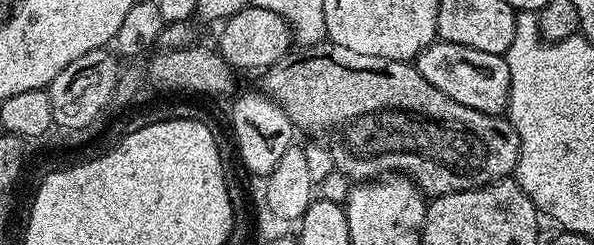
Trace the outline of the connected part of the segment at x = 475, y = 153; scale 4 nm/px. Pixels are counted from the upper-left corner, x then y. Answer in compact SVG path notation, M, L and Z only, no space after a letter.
M305 55L301 61L290 60L275 64L263 74L265 76L264 85L262 85L263 92L280 104L282 111L286 111L286 115L292 120L293 126L299 132L301 129L302 132L309 133L312 136L310 138L315 139L319 144L328 149L333 157L335 170L344 173L348 177L349 182L370 181L392 174L403 175L409 181L413 181L421 193L429 198L434 198L441 197L447 193L453 193L454 191L477 189L483 185L488 185L491 181L503 181L515 174L518 155L520 154L520 136L507 116L501 115L495 117L494 115L486 115L482 111L474 111L474 107L466 107L462 103L450 99L450 95L442 95L442 91L438 91L438 87L434 87L434 83L426 83L426 79L422 79L422 75L416 70L415 64L407 63L403 68L398 68L392 75L383 75L379 74L378 70L375 74L349 72L347 69L342 69L330 61L316 61L312 55Z

